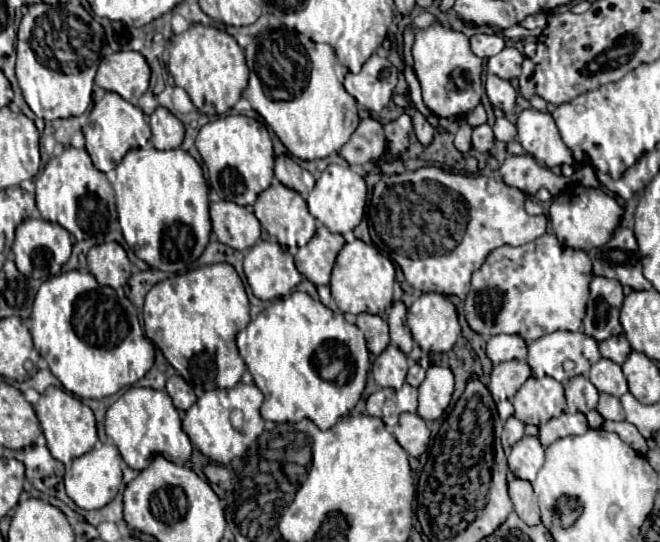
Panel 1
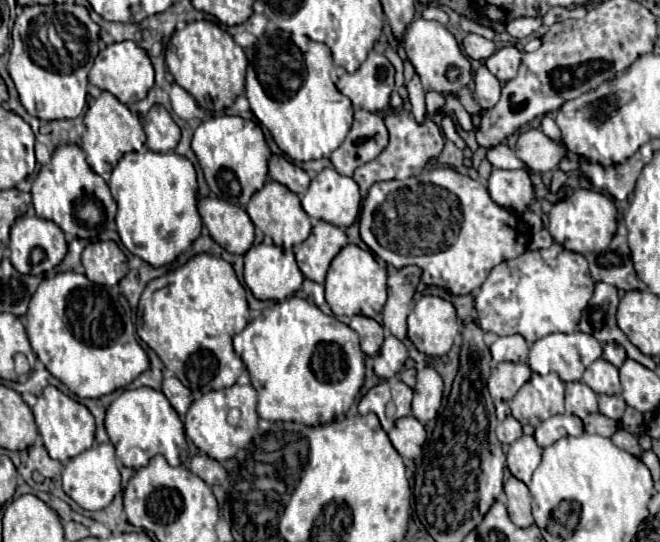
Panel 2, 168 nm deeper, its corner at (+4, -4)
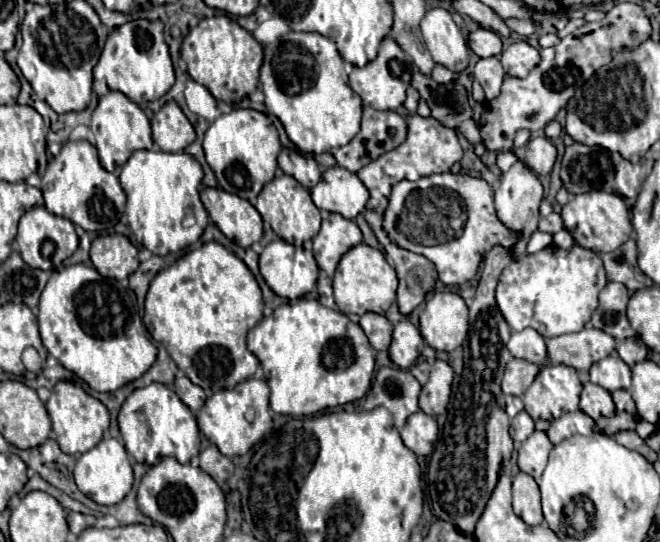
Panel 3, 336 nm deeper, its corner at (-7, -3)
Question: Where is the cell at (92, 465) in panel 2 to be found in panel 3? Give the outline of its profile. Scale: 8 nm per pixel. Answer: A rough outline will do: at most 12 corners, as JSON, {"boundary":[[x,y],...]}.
{"boundary":[[100,440],[73,470],[96,504],[118,504],[132,488],[128,452]]}

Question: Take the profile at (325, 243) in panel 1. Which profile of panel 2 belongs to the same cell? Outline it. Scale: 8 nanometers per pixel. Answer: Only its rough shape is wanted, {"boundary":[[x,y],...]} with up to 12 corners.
{"boundary":[[313,221],[295,253],[301,273],[323,285],[345,231]]}

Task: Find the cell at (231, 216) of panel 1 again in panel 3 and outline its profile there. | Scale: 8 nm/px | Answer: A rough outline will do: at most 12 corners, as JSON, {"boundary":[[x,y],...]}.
{"boundary":[[202,188],[212,222],[238,246],[262,238],[262,216],[248,200]]}

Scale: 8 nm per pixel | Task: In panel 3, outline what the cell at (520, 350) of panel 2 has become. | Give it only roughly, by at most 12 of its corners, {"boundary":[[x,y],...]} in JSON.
{"boundary":[[532,328],[512,332],[512,356],[542,366],[544,338]]}

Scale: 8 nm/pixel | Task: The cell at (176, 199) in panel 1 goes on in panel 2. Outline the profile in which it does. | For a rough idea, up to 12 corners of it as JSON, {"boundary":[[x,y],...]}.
{"boundary":[[177,153],[111,173],[123,245],[171,265],[201,235],[197,177]]}

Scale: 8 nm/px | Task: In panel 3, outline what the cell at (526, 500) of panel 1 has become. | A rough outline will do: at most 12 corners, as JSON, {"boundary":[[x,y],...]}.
{"boundary":[[532,476],[512,480],[514,512],[528,524],[544,522],[540,490]]}

